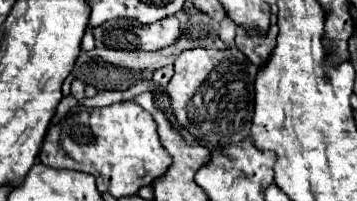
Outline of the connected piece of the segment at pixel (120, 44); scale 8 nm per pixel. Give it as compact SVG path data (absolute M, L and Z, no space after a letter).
M175 16L155 24L139 24L135 20L111 20L95 28L95 40L115 50L161 50L179 40L181 24Z

